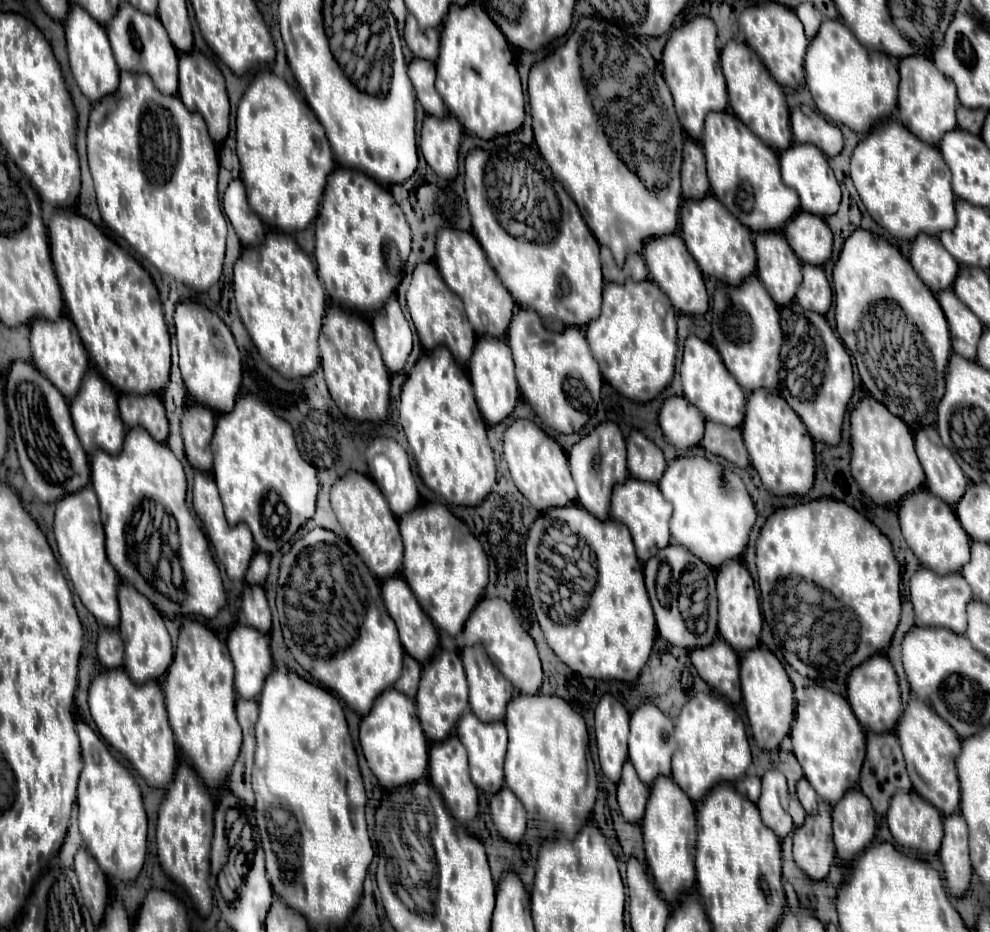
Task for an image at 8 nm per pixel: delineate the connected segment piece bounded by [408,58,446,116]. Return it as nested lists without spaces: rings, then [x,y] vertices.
[[[416,58],[408,66],[408,76],[412,80],[414,92],[416,92],[418,100],[422,102],[424,110],[428,114],[434,114],[434,116],[444,116],[446,114],[446,106],[444,106],[444,100],[440,98],[440,94],[438,94],[438,90],[434,86],[436,64],[430,62],[430,60]]]

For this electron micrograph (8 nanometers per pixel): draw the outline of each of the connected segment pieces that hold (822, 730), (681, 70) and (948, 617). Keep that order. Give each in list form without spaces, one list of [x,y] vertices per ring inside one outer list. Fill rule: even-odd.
[[[808,686],[804,694],[804,700],[800,700],[796,706],[796,716],[790,730],[794,754],[818,796],[828,800],[828,804],[836,804],[836,800],[840,800],[848,788],[858,786],[858,776],[866,754],[864,730],[844,696],[822,686]]]
[[[696,16],[692,22],[684,24],[682,30],[674,30],[664,46],[664,78],[674,96],[676,114],[684,130],[696,140],[702,136],[706,114],[722,112],[728,104],[728,90],[720,68],[720,52],[716,40],[718,30],[714,20],[710,16]]]
[[[922,566],[910,578],[910,600],[916,612],[916,618],[924,626],[942,626],[956,634],[966,632],[966,606],[972,600],[972,590],[968,582],[960,576],[960,572],[952,574],[936,574],[934,570]]]

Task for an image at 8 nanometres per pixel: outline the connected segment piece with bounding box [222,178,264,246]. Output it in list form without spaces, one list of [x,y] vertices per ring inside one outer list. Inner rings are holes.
[[[240,178],[232,180],[230,186],[226,188],[222,208],[244,246],[260,244],[260,240],[264,240],[264,224],[262,224],[260,216],[256,216],[252,212],[244,184]]]

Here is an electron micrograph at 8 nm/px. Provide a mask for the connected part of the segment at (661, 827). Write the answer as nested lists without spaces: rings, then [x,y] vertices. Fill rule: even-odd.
[[[658,776],[652,784],[652,792],[642,818],[644,850],[650,874],[660,894],[674,902],[694,884],[694,850],[696,850],[696,808],[688,794],[670,778]]]

